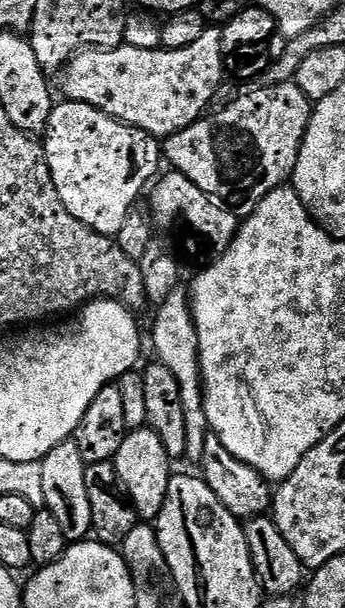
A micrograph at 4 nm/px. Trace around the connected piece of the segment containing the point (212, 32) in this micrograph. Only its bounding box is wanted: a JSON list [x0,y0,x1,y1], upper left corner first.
[62,28,226,140]

